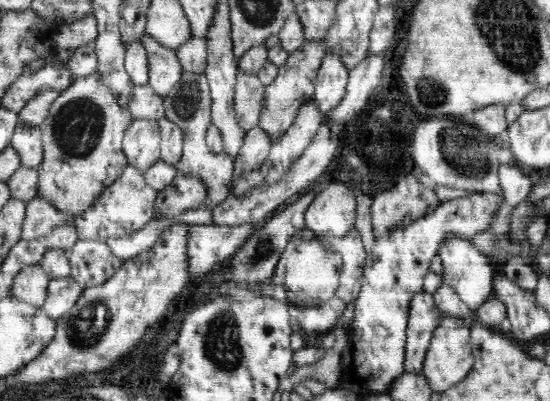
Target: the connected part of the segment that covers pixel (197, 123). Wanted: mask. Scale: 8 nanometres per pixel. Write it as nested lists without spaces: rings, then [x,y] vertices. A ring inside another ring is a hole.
[[[184,72],[181,79],[175,83],[174,89],[164,98],[165,117],[183,130],[182,157],[176,166],[177,173],[201,178],[201,183],[205,184],[205,191],[209,191],[209,205],[213,211],[213,207],[225,201],[225,197],[230,194],[234,177],[234,160],[226,151],[214,154],[208,148],[206,133],[212,124],[211,105],[213,105],[211,89],[205,73]]]

